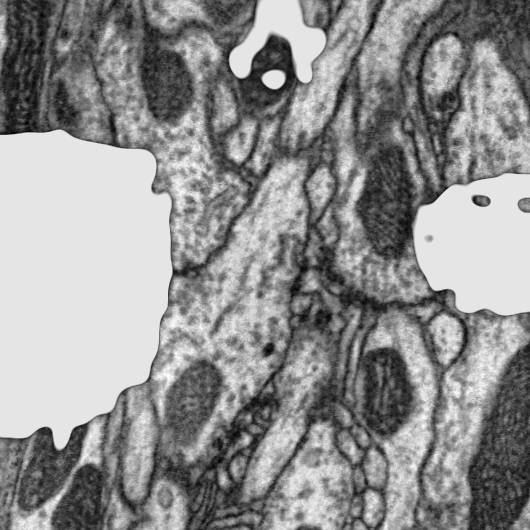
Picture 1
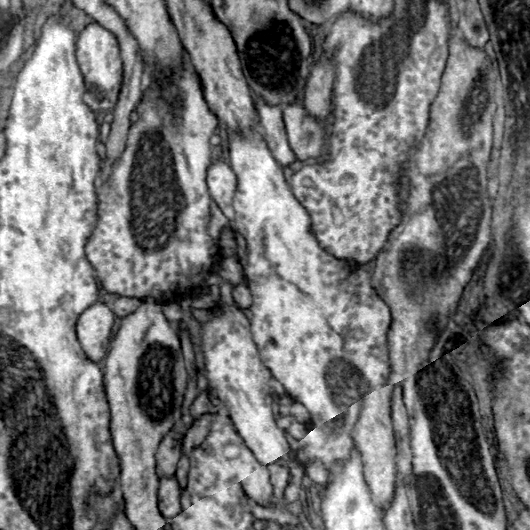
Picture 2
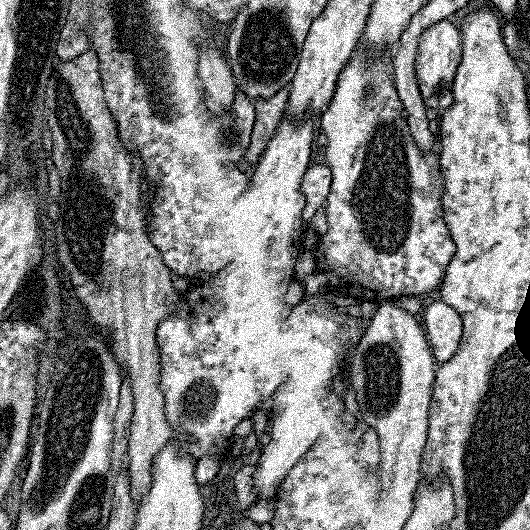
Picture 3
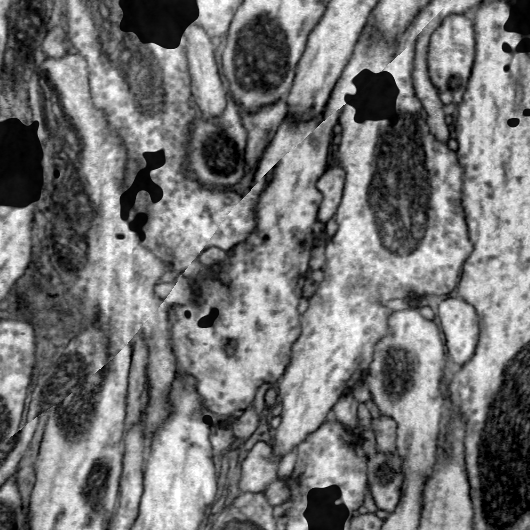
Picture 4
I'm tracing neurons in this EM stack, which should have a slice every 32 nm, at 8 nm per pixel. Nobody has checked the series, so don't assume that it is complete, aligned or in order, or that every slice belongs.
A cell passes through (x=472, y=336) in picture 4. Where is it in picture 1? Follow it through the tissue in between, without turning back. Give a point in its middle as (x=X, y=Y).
(x=447, y=331)

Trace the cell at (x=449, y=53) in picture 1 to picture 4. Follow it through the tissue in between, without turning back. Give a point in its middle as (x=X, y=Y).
(x=452, y=53)

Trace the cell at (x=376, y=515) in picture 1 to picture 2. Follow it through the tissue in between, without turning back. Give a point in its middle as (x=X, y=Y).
(x=168, y=489)

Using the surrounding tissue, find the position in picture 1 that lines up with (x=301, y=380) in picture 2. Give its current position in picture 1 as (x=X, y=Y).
(x=240, y=387)

